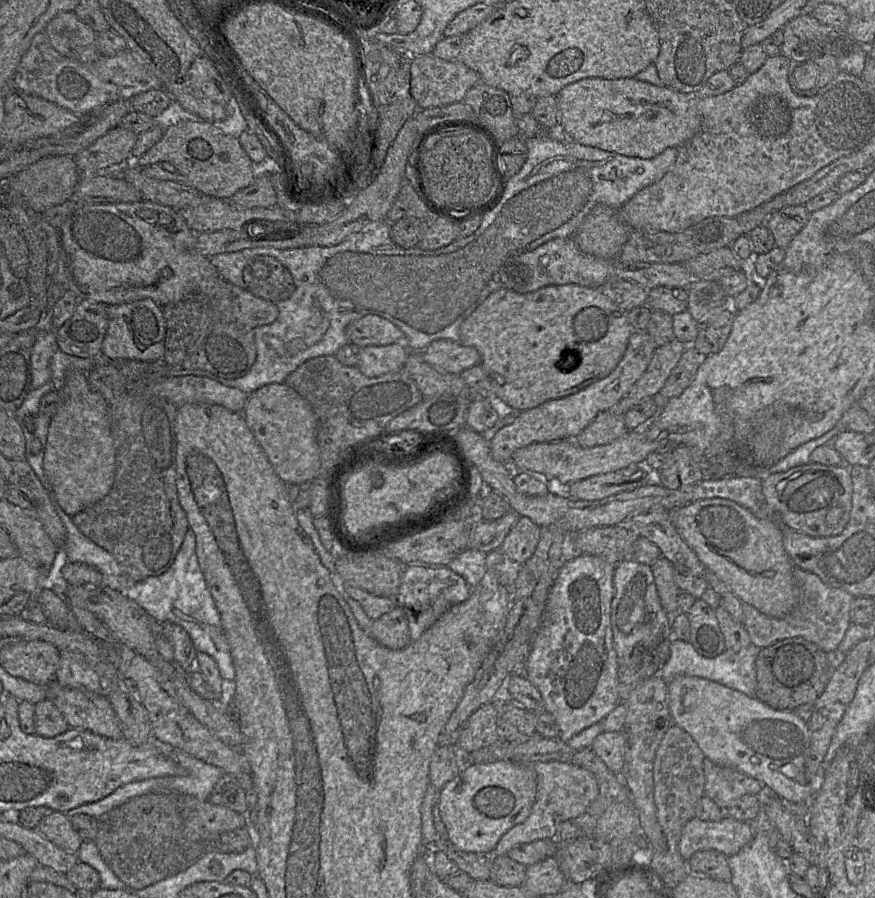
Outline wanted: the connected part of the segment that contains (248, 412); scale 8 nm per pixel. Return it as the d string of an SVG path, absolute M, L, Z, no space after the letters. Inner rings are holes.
M283 383L267 384L249 395L241 412L248 427L266 453L275 473L283 482L300 485L318 477L320 470L320 450L316 438L316 416L310 403L293 388Z

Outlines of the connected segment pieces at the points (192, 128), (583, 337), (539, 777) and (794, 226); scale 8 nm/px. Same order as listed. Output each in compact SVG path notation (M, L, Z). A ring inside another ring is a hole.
M182 121L164 129L162 138L140 158L130 160L142 174L157 180L178 182L197 190L202 195L229 200L237 191L248 187L255 179L255 165L241 146L239 139L225 134L215 124L201 121Z
M576 284L550 285L537 291L519 294L509 289L500 289L490 294L486 300L461 324L459 343L475 348L481 357L480 365L492 383L492 393L514 411L535 408L546 401L555 400L577 393L592 383L609 375L623 357L628 340L635 331L628 320L628 312L610 301L600 289L588 288Z
M548 761L548 762L533 762L533 763L524 763L524 764L529 764L533 770L536 773L536 780L537 780L537 792L536 792L536 798L535 801L533 803L533 806L531 808L530 814L529 816L520 824L515 825L514 827L512 827L510 830L508 830L502 837L501 839L498 841L498 843L496 844L495 848L492 851L492 857L498 857L498 856L505 856L507 855L507 853L514 847L518 846L518 845L522 845L522 844L526 844L526 843L530 843L530 842L534 842L536 840L540 840L540 839L555 839L557 837L557 834L559 833L559 825L563 822L566 822L567 820L573 820L576 817L580 816L581 814L583 814L587 808L589 807L589 805L597 798L598 794L599 794L599 787L598 787L598 783L596 781L595 776L593 775L593 773L591 773L590 771L579 767L577 765L574 765L572 763L563 763L563 762L558 762L558 761Z
M805 205L789 206L772 213L765 225L774 236L775 247L786 248L806 225L809 216Z

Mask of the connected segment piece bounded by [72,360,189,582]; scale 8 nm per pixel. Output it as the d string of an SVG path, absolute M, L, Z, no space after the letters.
M112 360L95 367L87 374L91 389L102 394L109 407L115 446L115 478L111 490L103 499L72 516L75 526L86 537L112 554L122 570L135 582L165 573L174 562L189 529L176 487L178 408L164 398L135 396L128 392L128 384L144 373L150 373L147 365L150 365L150 362Z

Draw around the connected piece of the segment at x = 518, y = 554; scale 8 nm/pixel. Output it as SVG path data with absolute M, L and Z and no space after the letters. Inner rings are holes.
M520 516L505 537L500 550L510 560L522 565L534 554L541 528L529 518Z

